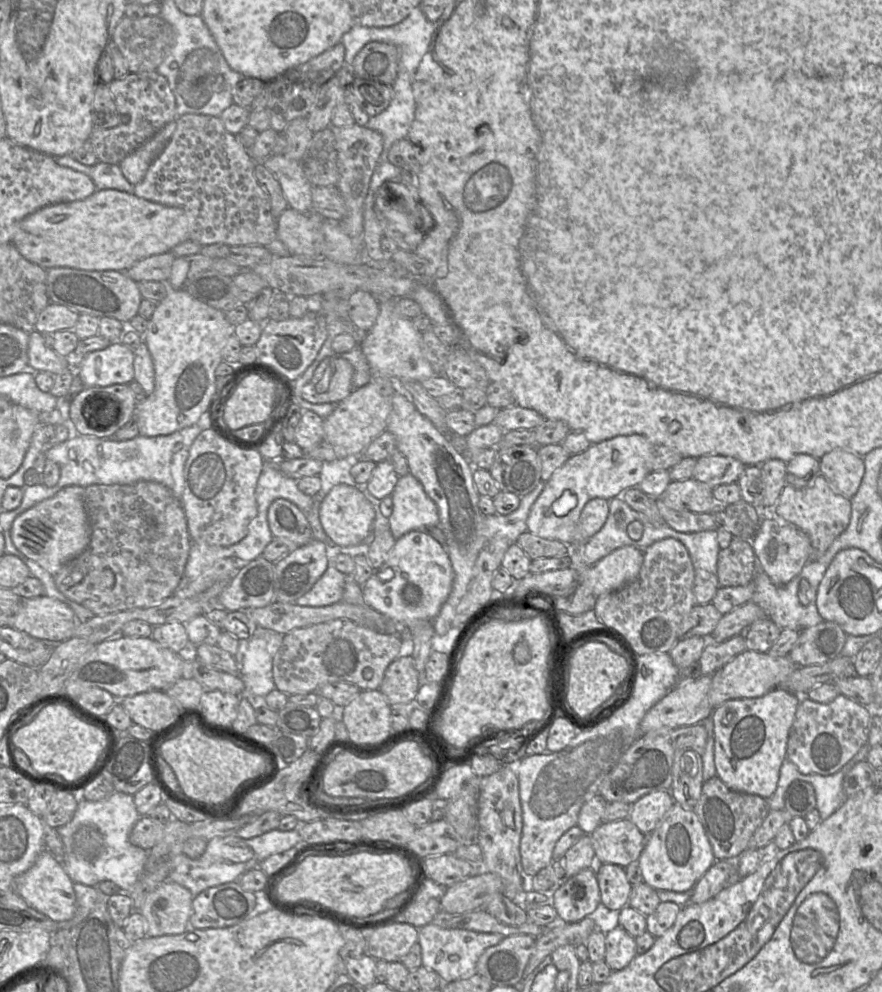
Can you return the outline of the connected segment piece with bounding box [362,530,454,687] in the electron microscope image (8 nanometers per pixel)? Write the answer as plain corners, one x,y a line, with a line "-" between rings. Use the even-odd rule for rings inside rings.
414,530
396,540
387,560
379,567
379,572
374,570
372,576
362,586
364,599
372,608
396,621
399,627
408,629
414,642
412,657
419,674
420,687
425,683
429,683
426,681
425,666
431,652
434,650
435,630
432,620
437,617
452,590
454,571
449,555
441,544
428,533
-
387,568
393,570
394,577
387,582
382,582
378,577
378,573

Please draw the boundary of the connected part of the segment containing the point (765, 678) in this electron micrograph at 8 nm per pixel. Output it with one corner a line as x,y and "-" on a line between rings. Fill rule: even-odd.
745,650
712,675
709,701
713,708
732,699
758,698
782,683
798,666
788,656
773,657
766,653

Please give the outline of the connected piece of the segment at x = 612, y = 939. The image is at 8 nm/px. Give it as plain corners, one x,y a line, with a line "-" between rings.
621,926
606,933
605,939
604,961
612,971
624,969
637,955
635,938

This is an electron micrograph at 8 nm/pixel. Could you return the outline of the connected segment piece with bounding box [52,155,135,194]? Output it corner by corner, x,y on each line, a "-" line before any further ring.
71,155
52,156
55,162
61,166
69,167
88,175
97,190
116,189
127,193
134,192
134,186
123,175
118,164
98,162
95,165
84,165
71,157

